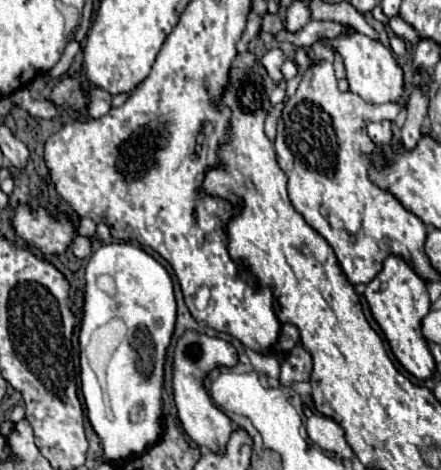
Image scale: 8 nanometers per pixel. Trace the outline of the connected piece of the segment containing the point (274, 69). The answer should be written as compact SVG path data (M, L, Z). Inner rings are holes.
M270 50L270 52L264 54L264 58L262 58L262 64L264 64L268 76L270 76L272 80L276 80L276 82L282 80L282 74L280 74L282 62L284 62L284 56L282 56L280 50Z

